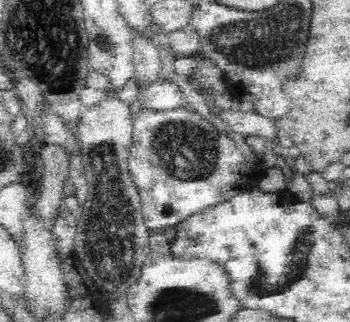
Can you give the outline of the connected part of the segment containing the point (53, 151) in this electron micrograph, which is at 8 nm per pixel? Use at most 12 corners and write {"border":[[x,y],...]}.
{"border":[[47,143],[35,213],[52,225],[63,207],[73,151]]}

